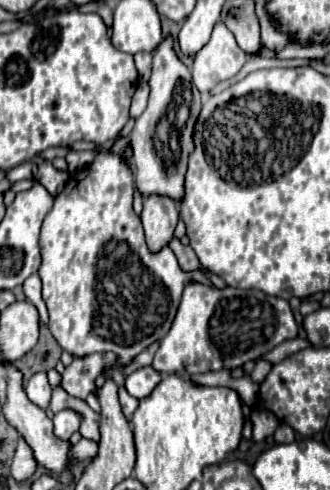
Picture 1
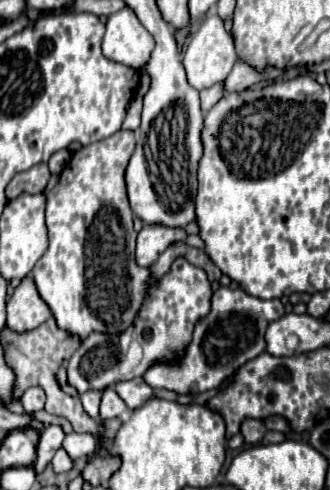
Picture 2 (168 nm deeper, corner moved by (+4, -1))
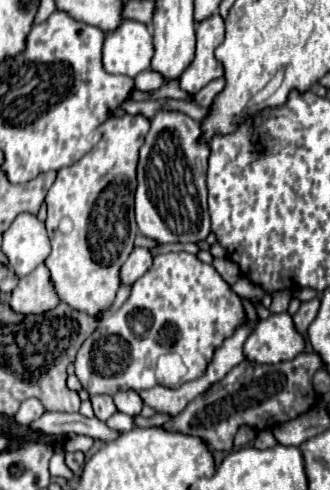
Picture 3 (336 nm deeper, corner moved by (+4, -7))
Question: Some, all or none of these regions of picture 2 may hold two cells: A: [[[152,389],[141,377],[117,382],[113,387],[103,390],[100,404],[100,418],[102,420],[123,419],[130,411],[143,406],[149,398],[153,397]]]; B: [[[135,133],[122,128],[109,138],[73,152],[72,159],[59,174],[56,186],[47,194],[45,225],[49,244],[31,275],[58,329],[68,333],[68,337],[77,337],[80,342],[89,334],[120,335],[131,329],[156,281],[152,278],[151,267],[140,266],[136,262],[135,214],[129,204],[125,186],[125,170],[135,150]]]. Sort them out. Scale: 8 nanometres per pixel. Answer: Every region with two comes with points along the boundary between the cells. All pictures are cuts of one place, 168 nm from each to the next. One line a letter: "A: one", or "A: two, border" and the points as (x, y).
A: two, border (113, 386), (113, 389), (129, 411)
B: one

